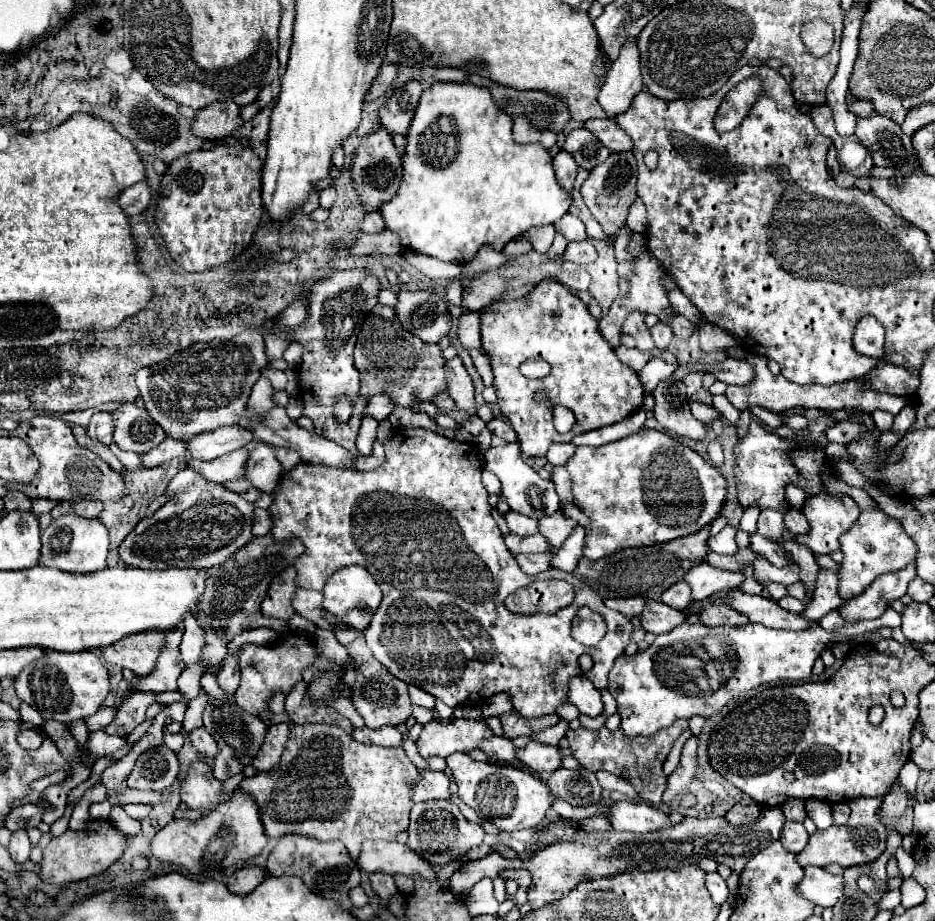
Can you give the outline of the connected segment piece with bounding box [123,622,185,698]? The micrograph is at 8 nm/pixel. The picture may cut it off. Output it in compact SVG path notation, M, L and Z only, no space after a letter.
M179 622L179 626L173 626L173 628L165 630L163 652L157 658L155 668L151 670L151 674L147 674L143 678L135 678L129 684L123 698L131 696L135 692L159 694L159 692L175 692L177 690L177 678L185 668L183 660L181 660L181 654L179 654L181 638L183 638L183 622Z

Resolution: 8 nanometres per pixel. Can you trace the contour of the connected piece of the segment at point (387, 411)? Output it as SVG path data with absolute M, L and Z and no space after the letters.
M375 394L371 400L369 400L369 406L367 406L367 410L365 410L365 414L369 414L369 416L373 416L373 418L377 418L379 422L381 420L387 420L393 412L395 412L395 402L391 402L391 398L389 396L385 396L385 394Z

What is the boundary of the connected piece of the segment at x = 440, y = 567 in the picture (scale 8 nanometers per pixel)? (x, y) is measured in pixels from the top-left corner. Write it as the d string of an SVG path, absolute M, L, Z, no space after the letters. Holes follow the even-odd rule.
M397 426L383 448L385 464L369 472L319 464L313 466L307 462L299 462L293 470L283 472L281 482L271 492L273 504L267 508L273 520L269 532L279 542L299 538L305 544L305 552L293 562L297 570L295 584L307 590L321 590L327 578L341 566L363 564L383 590L383 602L375 612L371 626L365 630L369 650L393 676L433 694L447 706L455 708L459 704L487 700L497 692L509 692L515 710L519 710L525 718L553 714L557 704L567 700L565 684L569 682L569 676L581 674L577 658L585 652L589 652L595 660L593 670L587 672L589 680L593 680L599 690L607 688L607 674L615 658L623 654L623 648L631 640L631 620L623 618L623 614L615 610L609 610L599 594L595 594L591 586L583 584L571 572L551 568L547 572L527 576L519 570L515 556L505 548L503 534L497 528L487 504L489 492L481 482L483 460L479 446L455 442L423 428L409 430ZM381 578L431 578L431 588L421 586L399 590L389 582L381 582ZM545 578L567 580L575 590L573 602L555 614L519 616L505 610L503 600L509 594L525 584ZM581 606L589 606L599 612L607 622L607 634L595 648L577 644L571 638L571 620Z

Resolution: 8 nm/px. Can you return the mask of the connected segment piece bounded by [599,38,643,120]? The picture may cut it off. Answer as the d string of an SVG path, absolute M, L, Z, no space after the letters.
M629 38L623 44L619 58L611 64L607 72L607 80L599 92L599 104L605 110L607 118L615 118L623 114L633 98L643 90L641 82L641 62L637 40Z

